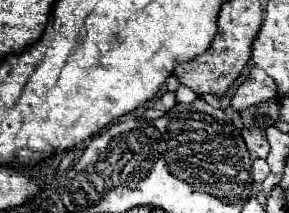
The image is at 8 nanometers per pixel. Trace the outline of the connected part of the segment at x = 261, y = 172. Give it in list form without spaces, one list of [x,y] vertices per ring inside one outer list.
[[[255,159],[255,161],[253,161],[253,179],[255,179],[257,183],[261,183],[267,175],[269,175],[269,165],[267,165],[267,161],[265,161],[265,159]]]

